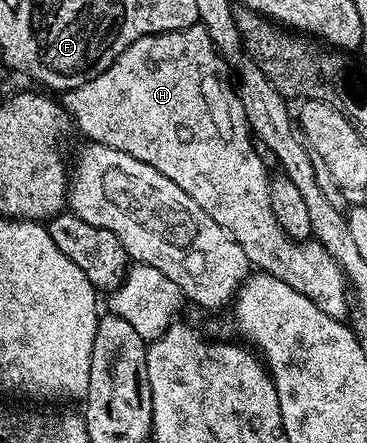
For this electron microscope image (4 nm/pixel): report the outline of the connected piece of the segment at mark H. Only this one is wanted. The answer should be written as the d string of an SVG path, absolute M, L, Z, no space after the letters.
M197 23L176 32L158 32L155 36L137 38L137 42L133 42L133 46L126 48L115 59L113 66L109 66L101 74L97 74L97 78L86 80L84 84L78 84L75 88L66 89L62 95L64 96L61 96L61 103L67 111L67 115L71 117L74 127L80 128L87 135L86 139L90 143L121 150L121 154L133 154L133 158L137 158L137 162L145 162L149 166L153 166L153 170L165 174L165 178L169 178L169 182L177 182L177 186L181 186L181 190L185 190L185 194L189 194L189 198L193 198L193 202L197 202L197 206L201 206L201 210L205 210L205 214L209 214L209 218L213 218L213 222L217 222L217 226L224 228L239 243L241 250L245 250L248 265L254 266L260 272L273 274L273 278L281 278L281 282L293 286L293 290L297 290L297 294L305 294L305 298L309 298L309 302L313 302L313 306L317 306L317 310L325 310L325 314L329 314L335 320L343 320L348 315L349 289L341 266L337 266L337 262L333 262L333 258L325 250L325 246L321 246L314 238L305 241L290 240L285 234L285 230L281 230L281 226L277 226L277 218L273 218L273 206L269 206L269 170L261 164L261 158L253 150L251 127L248 126L245 118L245 106L241 106L241 98L235 91L232 70L213 46L213 38L209 38L207 29L202 24Z

